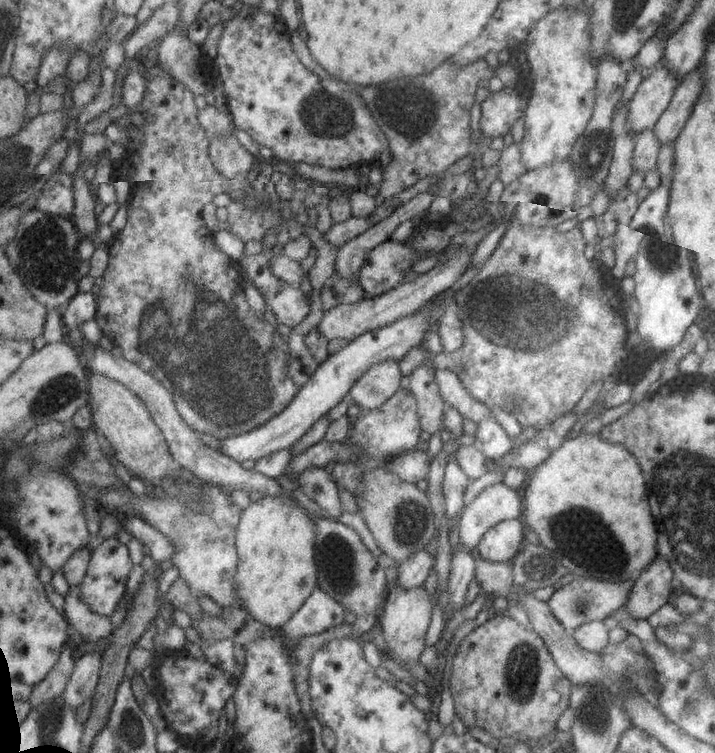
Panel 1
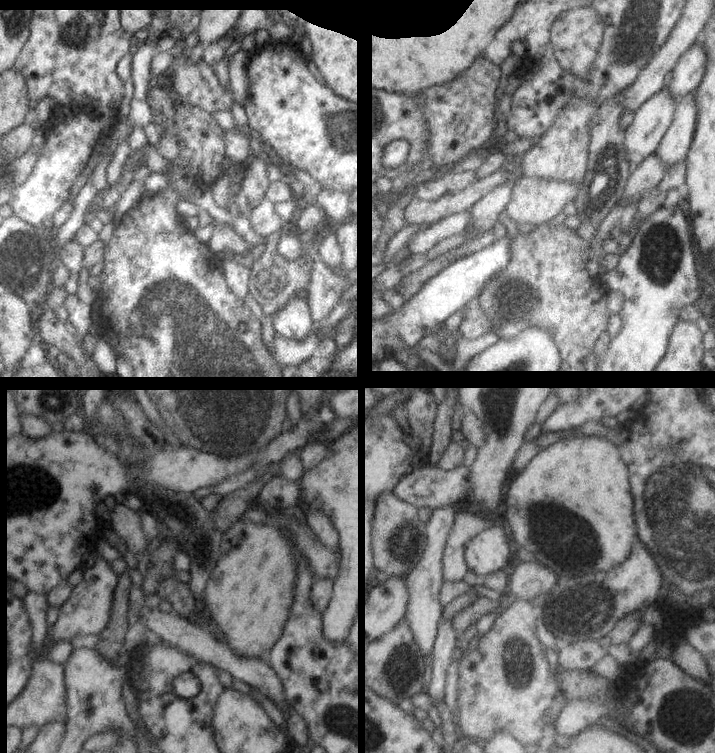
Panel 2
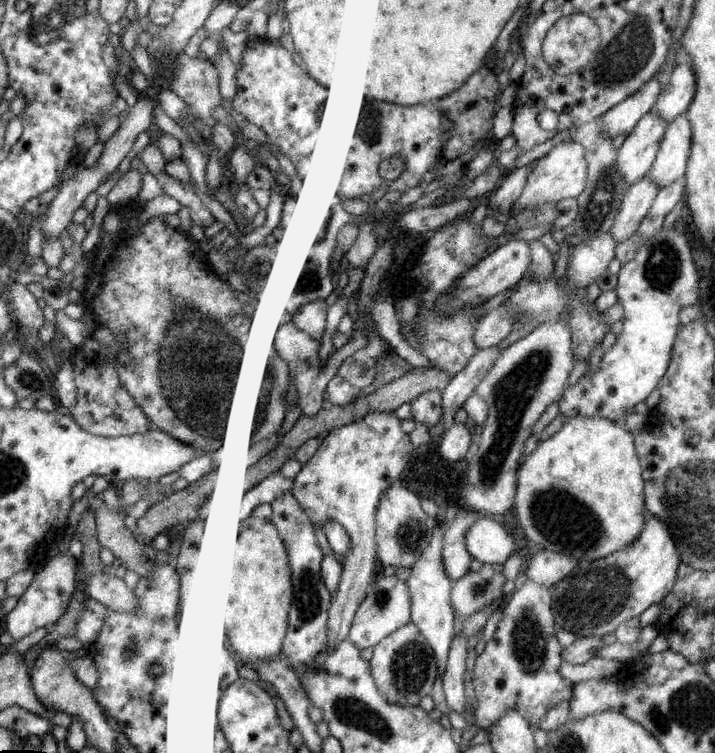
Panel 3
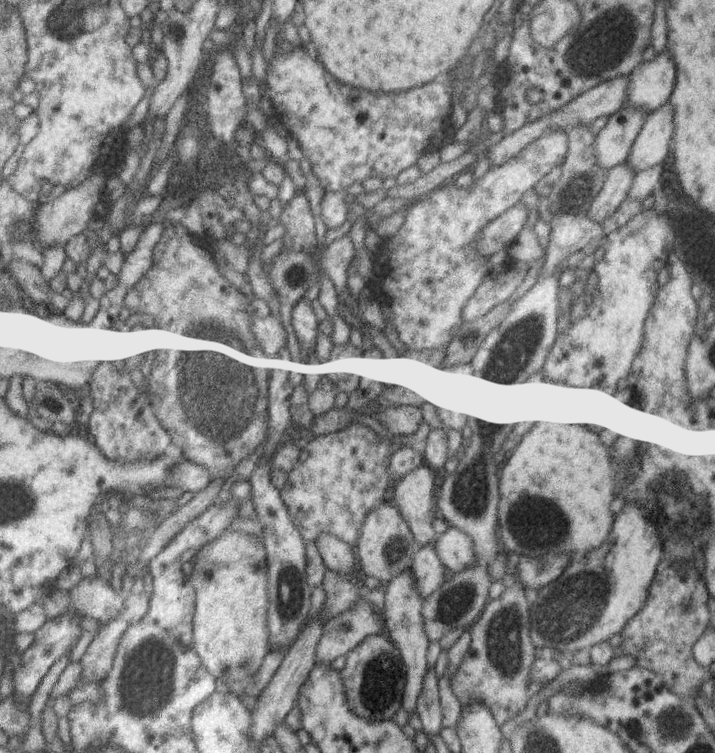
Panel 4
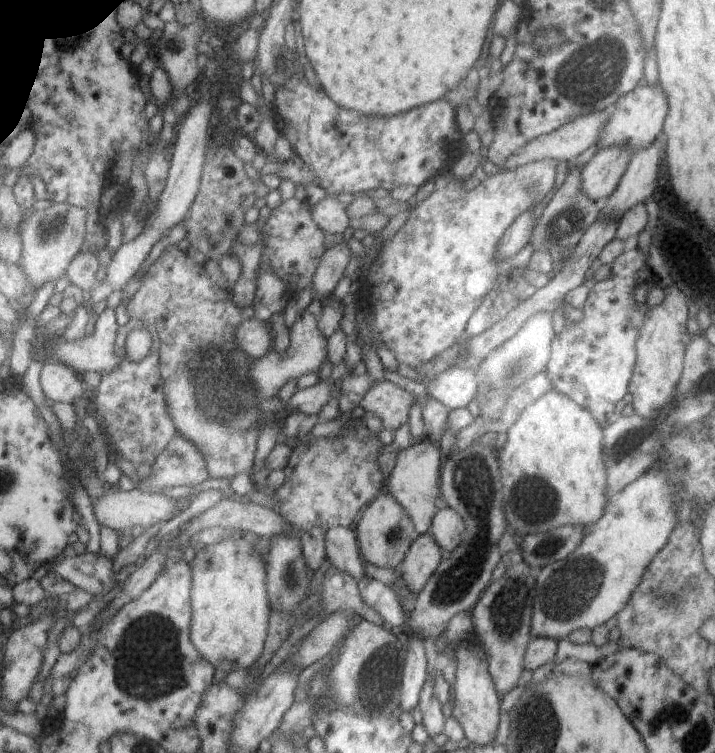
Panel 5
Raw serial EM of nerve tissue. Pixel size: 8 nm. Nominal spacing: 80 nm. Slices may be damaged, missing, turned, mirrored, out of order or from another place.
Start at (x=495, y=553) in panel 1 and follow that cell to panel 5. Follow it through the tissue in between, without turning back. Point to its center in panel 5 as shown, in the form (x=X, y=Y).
(x=449, y=529)

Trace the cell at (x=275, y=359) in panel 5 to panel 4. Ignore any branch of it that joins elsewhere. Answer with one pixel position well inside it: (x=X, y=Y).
(x=305, y=322)

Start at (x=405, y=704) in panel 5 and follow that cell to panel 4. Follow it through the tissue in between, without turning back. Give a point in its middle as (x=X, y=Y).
(x=406, y=626)

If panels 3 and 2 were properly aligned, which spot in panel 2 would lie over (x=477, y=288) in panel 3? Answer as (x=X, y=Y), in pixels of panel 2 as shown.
(x=470, y=278)

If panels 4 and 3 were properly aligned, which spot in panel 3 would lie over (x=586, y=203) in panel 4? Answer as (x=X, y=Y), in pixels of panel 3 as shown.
(x=601, y=232)

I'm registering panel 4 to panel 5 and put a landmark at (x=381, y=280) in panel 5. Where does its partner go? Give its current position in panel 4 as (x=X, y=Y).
(x=382, y=271)

